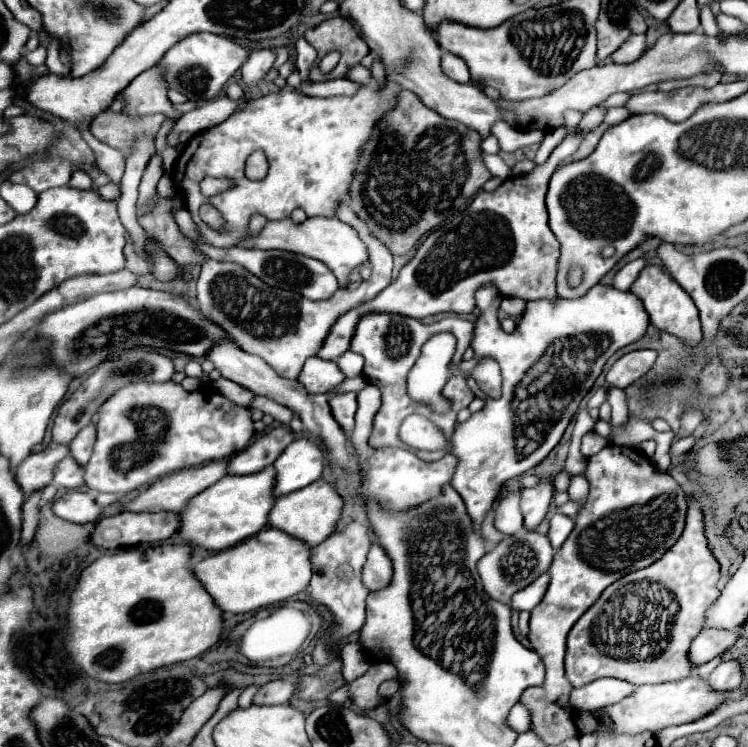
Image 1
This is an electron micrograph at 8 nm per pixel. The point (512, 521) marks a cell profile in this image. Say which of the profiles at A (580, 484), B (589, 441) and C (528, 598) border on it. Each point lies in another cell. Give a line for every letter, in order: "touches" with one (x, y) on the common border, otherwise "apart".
A: apart
B: apart
C: apart

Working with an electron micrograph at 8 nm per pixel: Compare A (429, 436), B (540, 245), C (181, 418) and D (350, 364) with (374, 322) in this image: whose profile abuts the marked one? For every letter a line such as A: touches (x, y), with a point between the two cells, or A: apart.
A: touches (410, 415)
B: touches (378, 311)
C: apart
D: touches (362, 358)

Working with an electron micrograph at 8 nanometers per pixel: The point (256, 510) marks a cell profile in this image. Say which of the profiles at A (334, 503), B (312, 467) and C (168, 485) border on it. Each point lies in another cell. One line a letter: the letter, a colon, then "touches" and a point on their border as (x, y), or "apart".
A: touches (270, 511)
B: touches (275, 481)
C: touches (202, 491)

